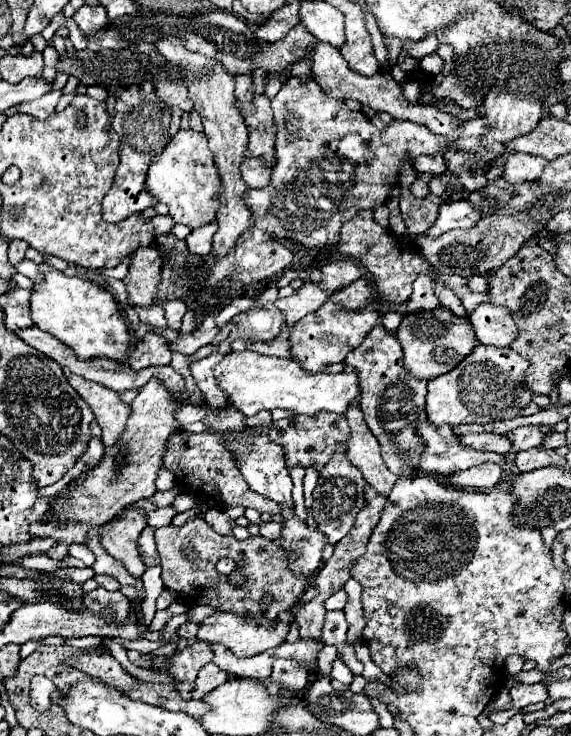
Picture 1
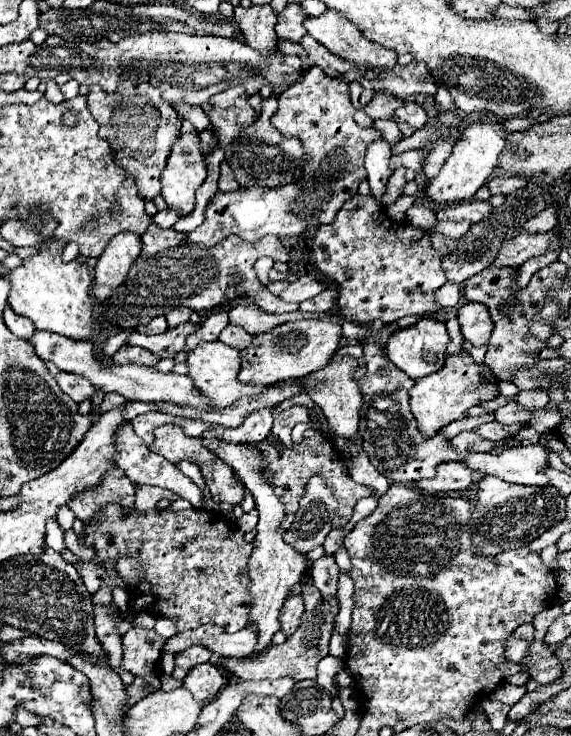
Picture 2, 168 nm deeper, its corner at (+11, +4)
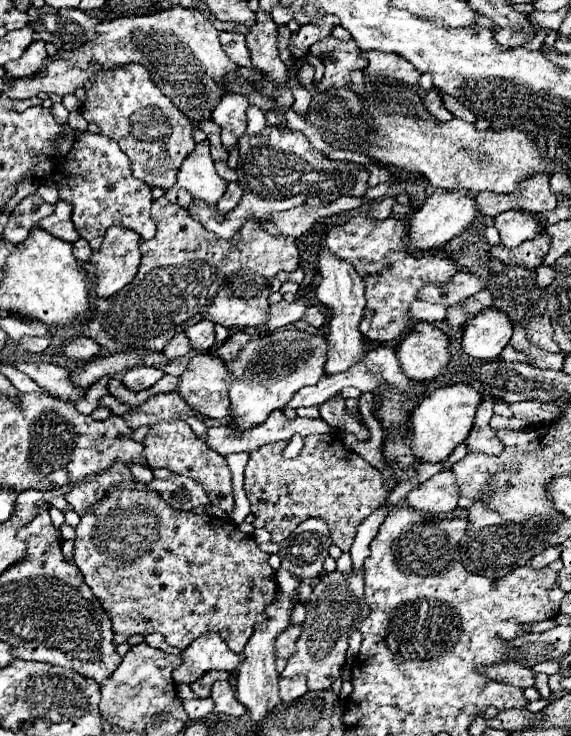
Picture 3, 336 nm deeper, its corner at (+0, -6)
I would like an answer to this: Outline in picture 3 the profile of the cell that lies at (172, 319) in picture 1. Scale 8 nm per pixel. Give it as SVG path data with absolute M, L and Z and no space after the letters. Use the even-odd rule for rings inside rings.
M202 320L198 322L196 326L190 326L184 330L186 336L190 338L194 350L200 350L200 352L206 352L214 346L216 342L216 332L214 332L214 324L210 320Z

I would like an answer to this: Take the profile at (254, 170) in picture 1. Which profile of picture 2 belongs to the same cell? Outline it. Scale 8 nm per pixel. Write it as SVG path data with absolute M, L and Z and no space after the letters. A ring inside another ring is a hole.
M221 162L221 176L219 176L219 188L225 192L233 192L239 188L239 182L235 180L235 174L229 166L229 162Z

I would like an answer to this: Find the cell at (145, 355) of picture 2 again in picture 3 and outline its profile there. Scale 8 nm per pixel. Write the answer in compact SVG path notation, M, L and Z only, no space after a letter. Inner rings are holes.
M136 366L124 374L122 384L132 392L140 392L140 390L152 388L162 376L164 376L162 370L156 370L152 366Z

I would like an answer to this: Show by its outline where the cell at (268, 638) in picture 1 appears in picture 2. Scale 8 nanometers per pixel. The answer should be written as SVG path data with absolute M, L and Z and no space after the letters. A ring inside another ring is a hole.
M201 624L193 630L185 630L185 632L179 632L177 636L173 636L173 638L169 638L163 650L179 654L181 650L185 650L193 644L201 644L201 646L205 646L211 652L217 652L221 656L245 658L257 646L257 630L247 626L247 628L243 628L235 634L229 634L215 624Z

